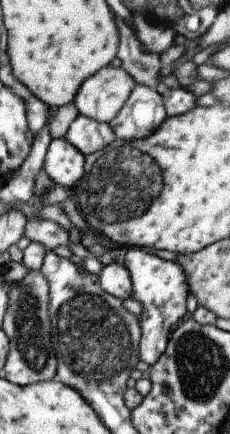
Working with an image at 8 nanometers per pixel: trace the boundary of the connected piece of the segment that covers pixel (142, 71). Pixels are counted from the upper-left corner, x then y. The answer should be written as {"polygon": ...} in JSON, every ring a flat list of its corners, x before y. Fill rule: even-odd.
{"polygon":[[119,17,115,19,118,27,116,57,121,61,120,67,132,77,135,83,154,89,159,88,164,92,160,86,159,69,162,67,160,56,143,49,144,45,139,43,125,21]]}

